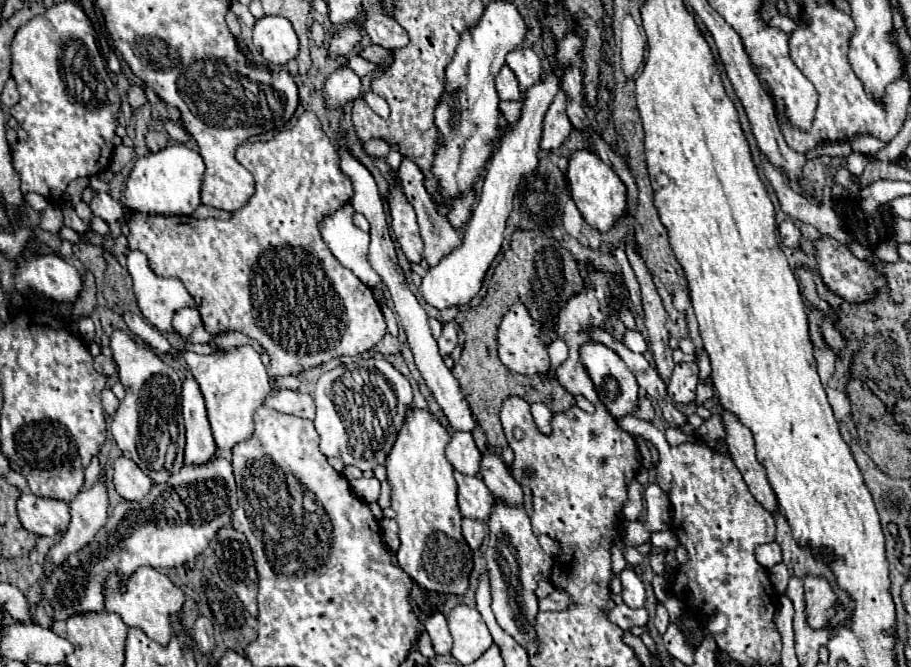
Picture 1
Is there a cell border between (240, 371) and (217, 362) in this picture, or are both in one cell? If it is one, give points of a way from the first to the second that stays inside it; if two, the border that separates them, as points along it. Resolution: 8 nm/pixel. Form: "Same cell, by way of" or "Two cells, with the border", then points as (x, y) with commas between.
Same cell, by way of (229, 367)

